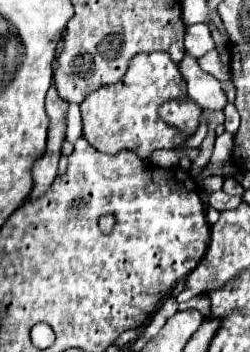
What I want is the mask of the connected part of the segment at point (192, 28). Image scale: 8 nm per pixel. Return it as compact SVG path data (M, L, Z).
M206 23L188 25L186 35L184 35L184 43L186 43L186 55L192 55L196 59L202 57L204 53L208 53L210 49L214 49L210 27Z

